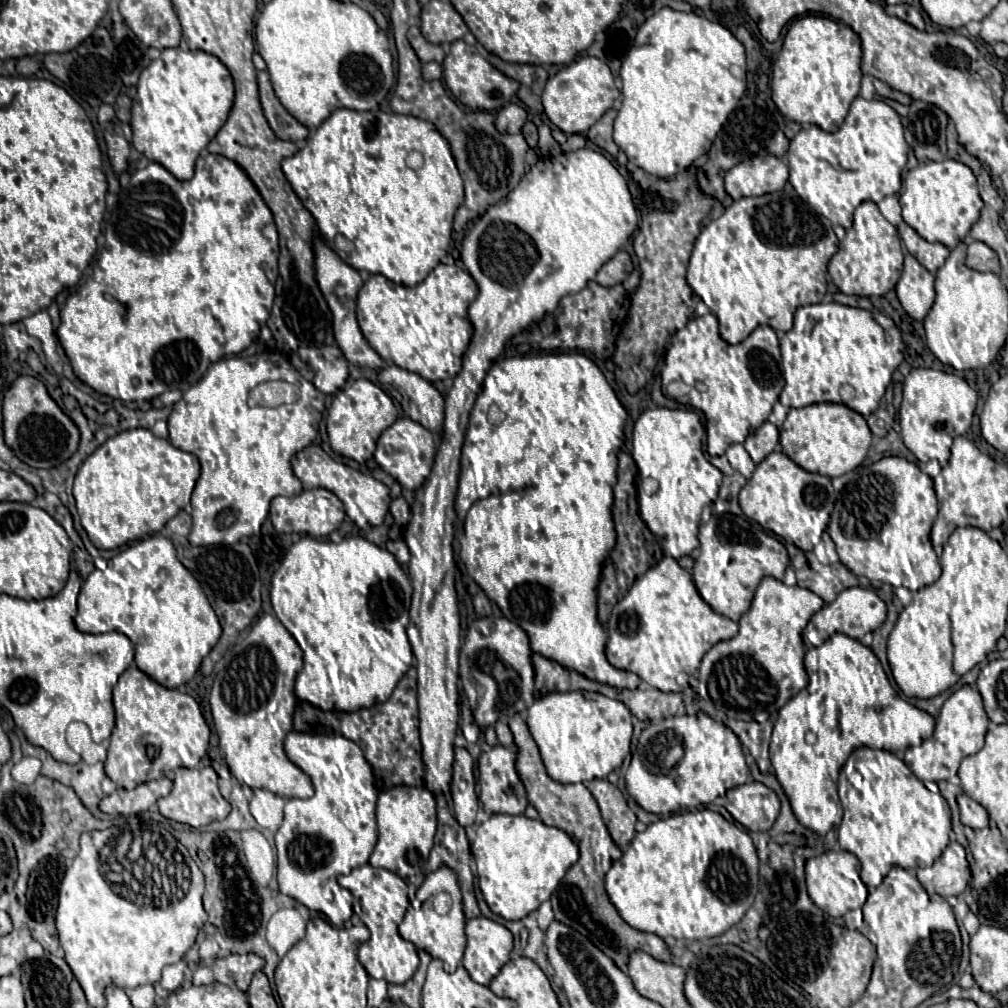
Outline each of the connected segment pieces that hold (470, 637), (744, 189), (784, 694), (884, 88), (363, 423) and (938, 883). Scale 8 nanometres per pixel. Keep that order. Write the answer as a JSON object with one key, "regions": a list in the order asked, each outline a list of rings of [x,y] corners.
{"regions":[[[[484,616],[470,624],[460,650],[460,680],[478,726],[492,726],[502,718],[508,720],[514,714],[524,714],[534,702],[534,668],[530,656],[528,634],[508,618]]],[[[776,156],[752,158],[730,168],[724,176],[726,192],[738,200],[742,196],[762,196],[778,192],[788,180],[786,164]]],[[[762,578],[752,606],[740,618],[740,630],[734,638],[714,644],[702,658],[700,694],[708,692],[716,710],[736,720],[766,722],[806,684],[808,676],[802,664],[802,630],[810,616],[824,606],[824,600],[800,586],[786,586],[776,578]]],[[[874,80],[874,88],[876,88],[876,94],[882,96],[882,98],[890,98],[890,100],[896,100],[896,102],[900,102],[900,104],[910,104],[910,102],[912,102],[908,94],[890,88],[890,86],[884,84],[882,80]]],[[[364,378],[354,380],[354,382],[350,382],[348,388],[340,390],[330,404],[328,420],[326,420],[330,446],[336,454],[346,456],[350,460],[356,460],[358,464],[364,464],[366,460],[372,458],[372,454],[376,450],[378,436],[388,426],[392,426],[396,418],[398,418],[398,412],[386,392],[382,392],[370,380],[364,380]]],[[[956,840],[948,844],[942,856],[934,862],[932,870],[934,870],[932,886],[936,894],[944,898],[962,894],[970,882],[970,868],[966,862],[966,852]]]]}

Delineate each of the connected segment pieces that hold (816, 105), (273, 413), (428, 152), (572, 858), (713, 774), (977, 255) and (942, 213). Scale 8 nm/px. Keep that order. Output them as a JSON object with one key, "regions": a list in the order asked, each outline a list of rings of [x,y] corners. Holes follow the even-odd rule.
{"regions":[[[[804,16],[792,22],[786,32],[782,50],[772,70],[772,100],[776,102],[778,110],[798,124],[816,124],[826,132],[834,132],[846,118],[852,100],[860,92],[860,60],[862,60],[862,44],[858,34],[850,30],[850,26],[842,26],[832,18],[826,16]]],[[[262,352],[256,356],[240,358],[230,356],[210,364],[204,378],[184,392],[182,400],[174,404],[172,414],[168,418],[170,442],[190,454],[196,454],[202,464],[202,474],[196,482],[190,504],[192,507],[192,526],[190,544],[192,546],[214,546],[214,544],[236,544],[242,538],[248,538],[260,532],[262,522],[268,516],[270,502],[276,496],[294,496],[302,492],[302,482],[294,476],[290,468],[290,458],[306,448],[318,434],[318,424],[324,412],[324,394],[314,388],[312,382],[304,380],[298,370],[292,368],[286,356],[278,352]],[[266,380],[286,380],[298,386],[298,402],[284,404],[278,408],[260,406],[250,398],[250,390],[254,390],[260,382]]],[[[334,110],[316,128],[302,150],[282,160],[282,170],[302,204],[314,216],[326,244],[330,242],[328,236],[332,236],[332,228],[336,230],[336,234],[342,234],[354,244],[352,252],[338,252],[346,264],[370,274],[382,274],[402,286],[420,284],[440,262],[450,244],[454,212],[464,200],[464,186],[450,152],[450,144],[446,142],[446,138],[442,138],[434,124],[416,116],[402,116],[380,110]],[[410,150],[418,150],[424,154],[424,166],[418,172],[410,170],[404,164]]],[[[494,814],[490,816],[490,820],[476,826],[472,854],[478,868],[478,884],[490,910],[506,920],[522,920],[526,914],[534,912],[542,902],[546,902],[552,896],[552,892],[558,888],[558,882],[564,878],[566,870],[570,870],[570,866],[578,860],[578,846],[566,832],[550,828],[540,820],[530,820],[524,814]]],[[[682,714],[662,720],[660,724],[650,724],[642,730],[636,752],[632,753],[630,768],[626,772],[626,790],[628,794],[652,814],[674,814],[684,812],[702,804],[710,804],[718,796],[724,796],[734,786],[742,786],[748,780],[748,764],[742,752],[742,744],[736,734],[722,722],[712,720],[708,714]]],[[[968,240],[968,254],[966,254],[966,266],[978,272],[994,272],[1000,274],[1000,262],[994,250],[990,250],[984,242]]],[[[956,160],[924,162],[912,168],[906,176],[906,188],[900,194],[902,218],[928,242],[940,242],[946,248],[954,248],[966,238],[972,224],[980,218],[982,200],[972,170]]]]}

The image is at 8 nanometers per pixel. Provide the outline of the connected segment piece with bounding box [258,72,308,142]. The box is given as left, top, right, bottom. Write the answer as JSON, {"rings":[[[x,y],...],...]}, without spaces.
{"rings":[[[258,72],[258,88],[260,88],[260,102],[264,108],[264,116],[270,128],[274,130],[274,134],[280,140],[290,140],[290,142],[308,138],[308,128],[300,124],[276,98],[268,72]]]}

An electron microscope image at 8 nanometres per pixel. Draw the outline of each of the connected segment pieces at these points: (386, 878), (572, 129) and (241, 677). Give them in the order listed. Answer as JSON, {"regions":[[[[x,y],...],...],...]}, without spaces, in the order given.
{"regions":[[[[360,866],[353,869],[348,875],[340,876],[338,883],[351,892],[354,897],[353,911],[368,926],[368,930],[372,934],[370,940],[364,942],[358,950],[360,964],[375,979],[384,979],[392,984],[404,984],[406,980],[410,980],[418,968],[418,954],[416,954],[414,944],[406,942],[398,934],[398,924],[402,922],[406,906],[409,906],[410,903],[406,882],[400,876],[396,876],[394,872],[388,872],[384,868]]],[[[582,56],[558,70],[546,82],[546,88],[542,92],[542,106],[550,122],[556,124],[564,134],[584,134],[608,108],[612,108],[612,102],[618,96],[620,92],[614,84],[610,68],[594,56]]],[[[264,614],[252,624],[248,636],[244,636],[226,652],[226,656],[216,668],[216,678],[210,692],[214,724],[230,772],[238,778],[238,782],[246,786],[264,788],[282,798],[310,798],[314,794],[310,778],[284,754],[284,736],[292,730],[292,714],[294,706],[298,703],[297,697],[294,696],[294,680],[300,670],[302,650],[298,642],[290,636],[290,632],[280,624],[276,616]]]]}

